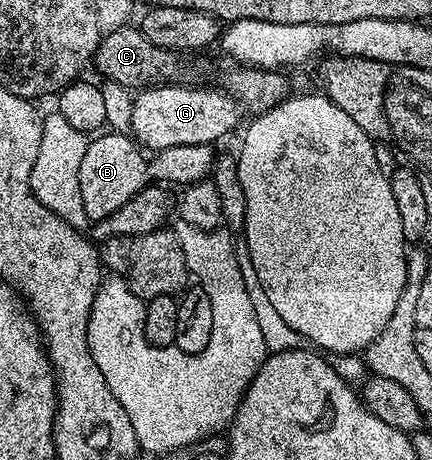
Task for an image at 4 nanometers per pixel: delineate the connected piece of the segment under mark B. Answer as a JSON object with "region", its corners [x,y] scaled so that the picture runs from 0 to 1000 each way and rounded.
{"region":[[[250,283],[220,293],[201,311],[194,341],[185,352],[185,374],[178,376],[201,480],[220,483],[255,470],[280,443],[292,443],[315,417],[352,398],[433,404],[484,389],[500,346],[495,326],[491,313],[407,315],[363,328],[350,341],[354,346],[343,350],[343,339],[294,289]]]}

